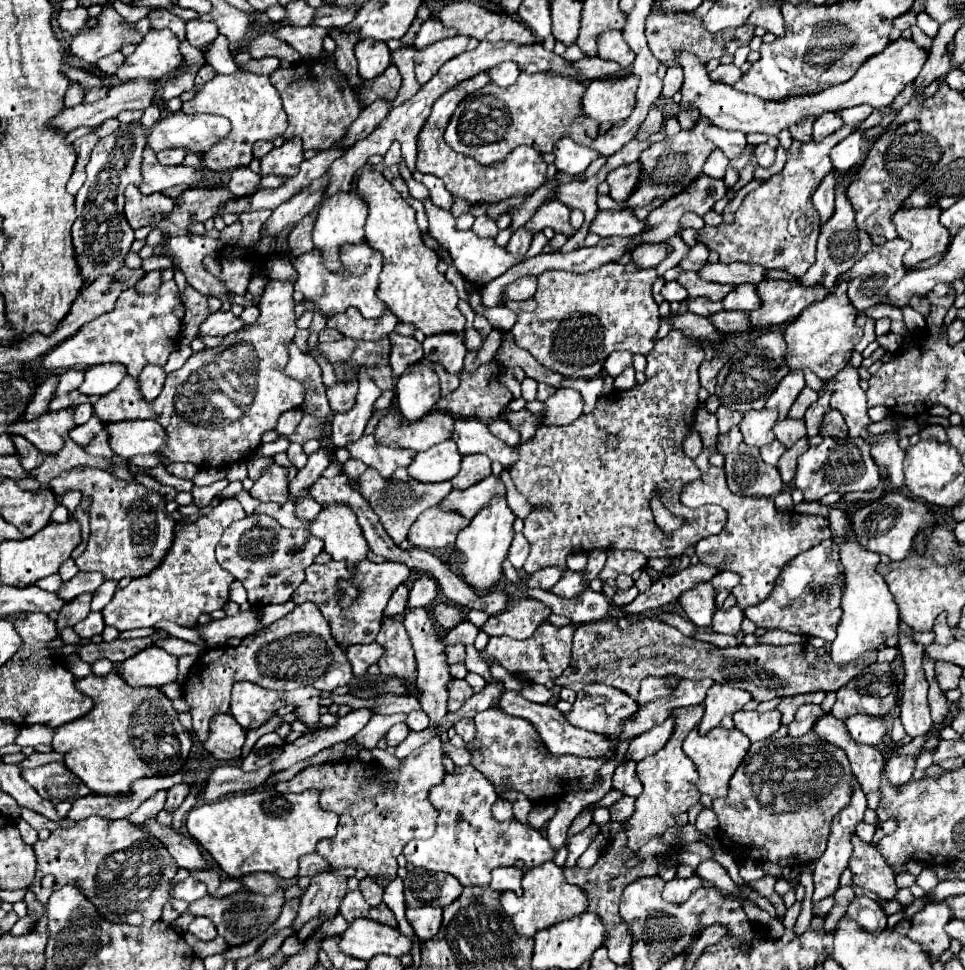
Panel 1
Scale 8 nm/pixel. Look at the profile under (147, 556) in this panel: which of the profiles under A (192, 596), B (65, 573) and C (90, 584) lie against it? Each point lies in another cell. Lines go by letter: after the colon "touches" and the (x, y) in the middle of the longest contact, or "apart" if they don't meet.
A: touches (165, 554)
B: touches (76, 565)
C: touches (95, 571)

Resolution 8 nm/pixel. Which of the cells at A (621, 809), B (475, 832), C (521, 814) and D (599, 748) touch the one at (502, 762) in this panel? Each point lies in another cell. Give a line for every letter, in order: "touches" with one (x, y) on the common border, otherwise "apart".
A: apart
B: touches (485, 778)
C: touches (520, 794)
D: touches (542, 741)

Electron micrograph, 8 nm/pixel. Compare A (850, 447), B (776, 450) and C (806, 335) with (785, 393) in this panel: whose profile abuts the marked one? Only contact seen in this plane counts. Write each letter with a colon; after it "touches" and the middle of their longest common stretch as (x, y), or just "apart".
A: apart
B: apart
C: touches (795, 371)

